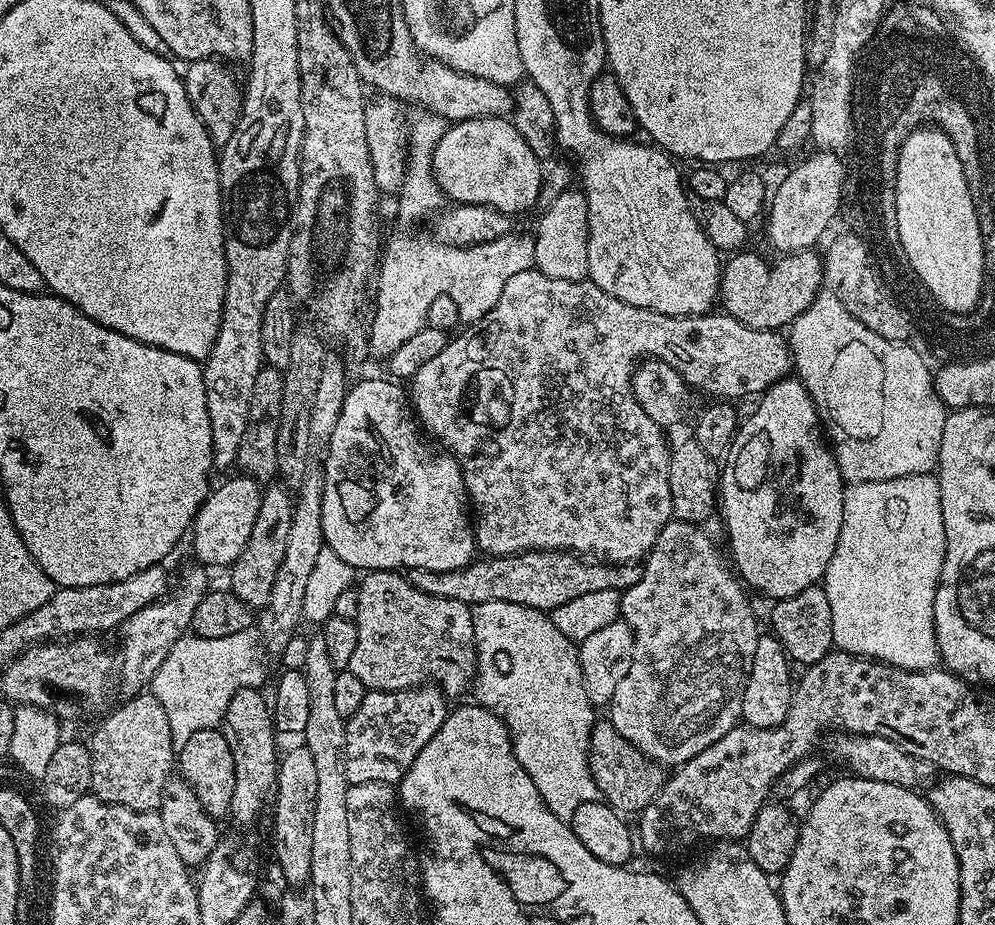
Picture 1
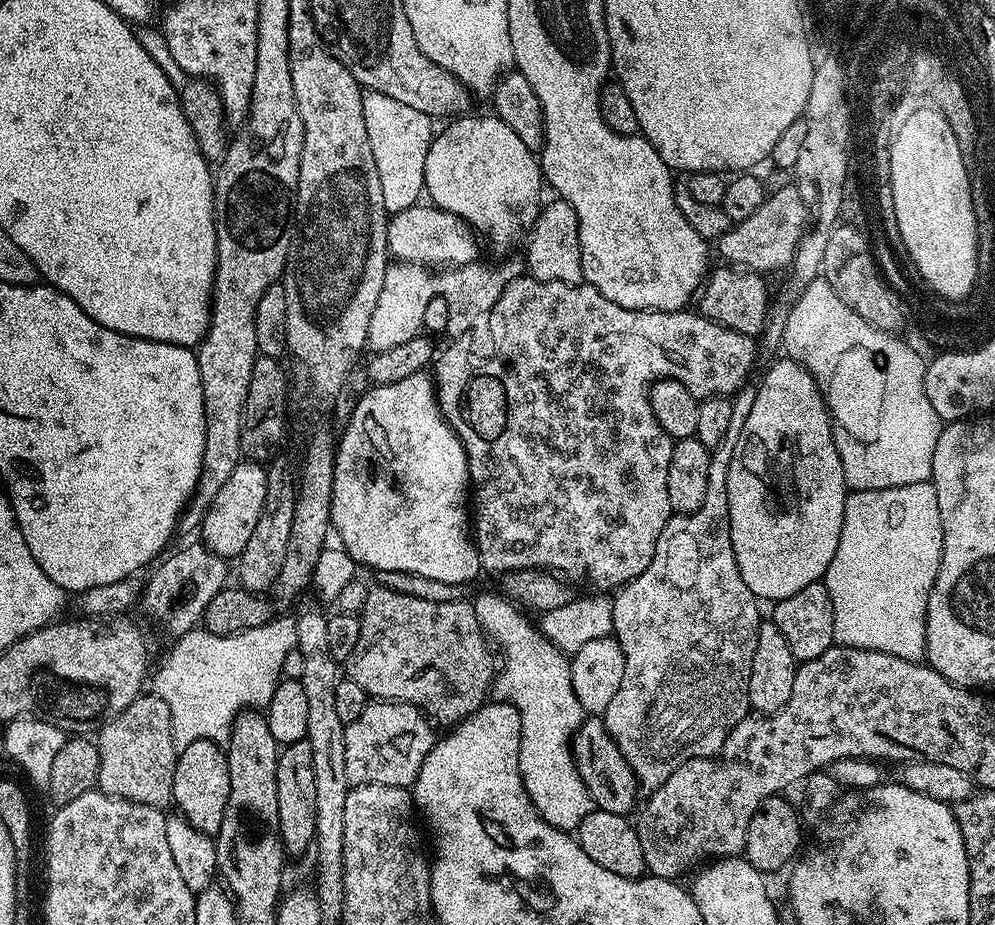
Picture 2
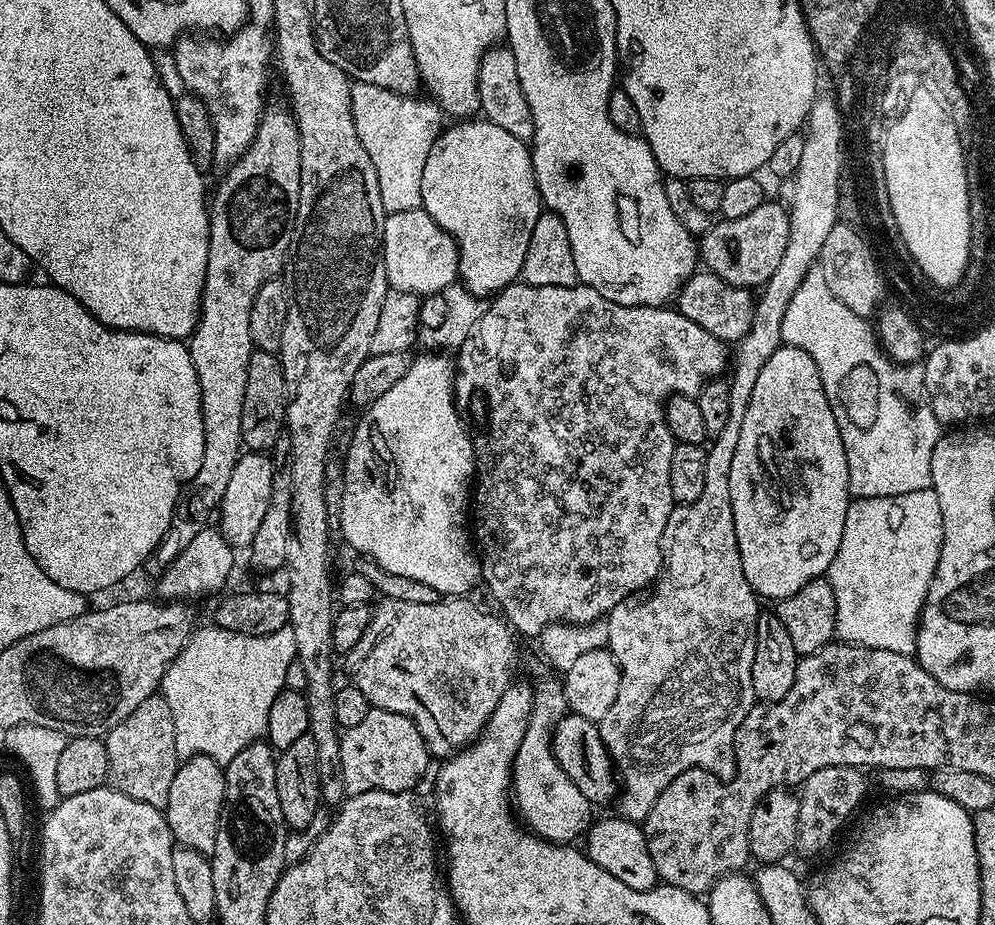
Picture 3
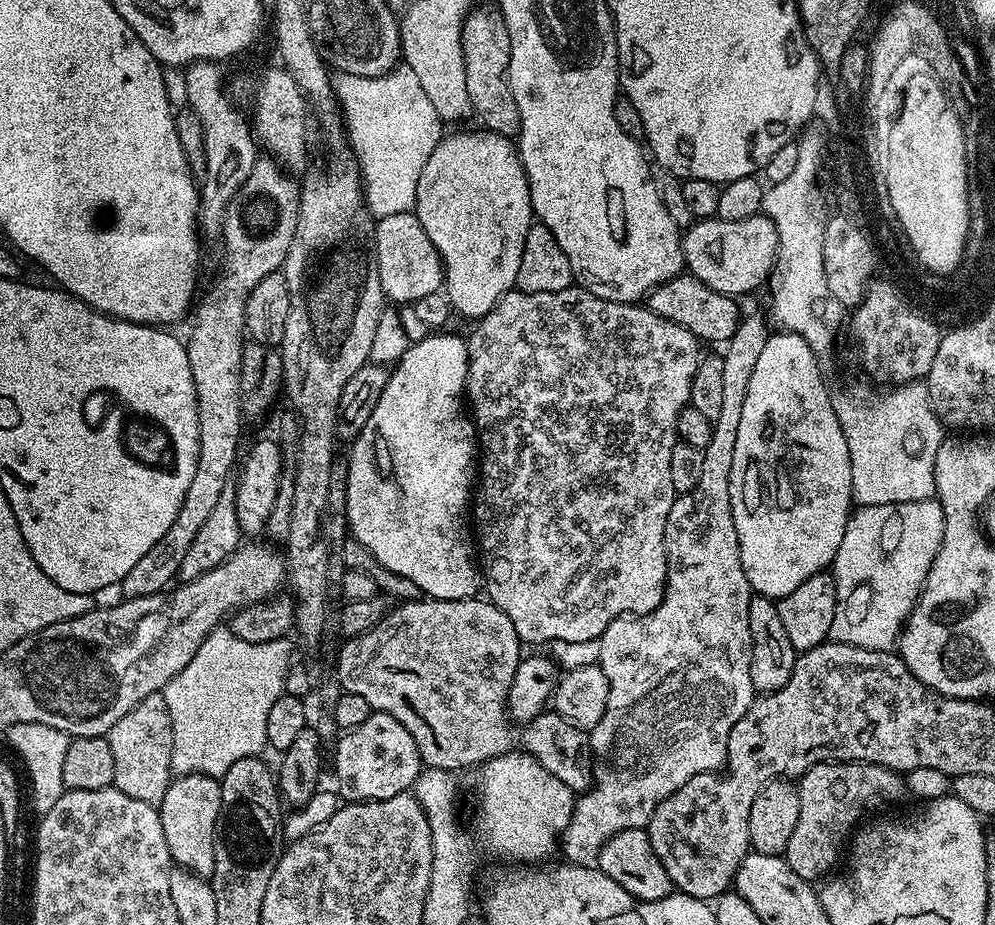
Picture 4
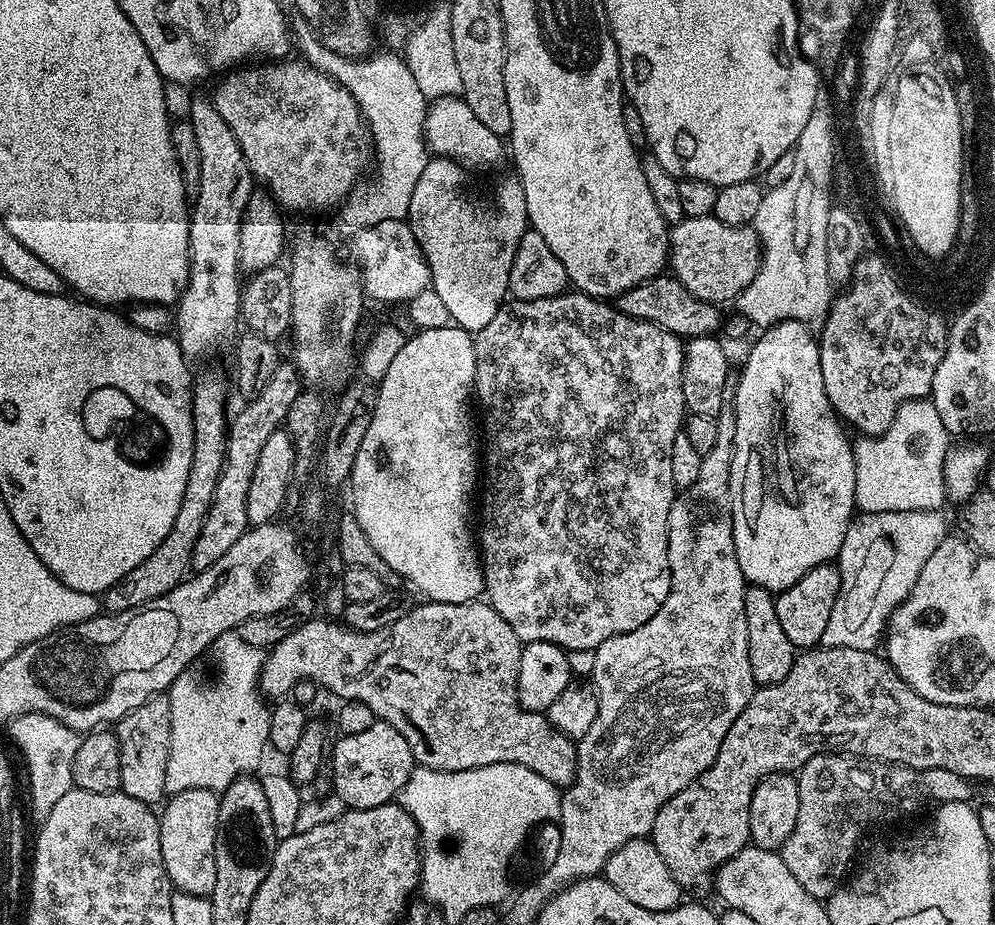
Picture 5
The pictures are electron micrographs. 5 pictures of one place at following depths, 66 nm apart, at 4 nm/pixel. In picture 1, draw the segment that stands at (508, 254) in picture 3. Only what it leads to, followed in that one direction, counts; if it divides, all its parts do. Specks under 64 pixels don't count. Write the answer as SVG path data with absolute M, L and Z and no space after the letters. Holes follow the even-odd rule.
M503 116L494 118L474 118L473 120L458 120L451 126L443 129L442 138L432 155L432 173L440 191L449 201L457 205L485 204L498 211L509 214L524 212L527 208L536 208L540 198L540 177L542 175L542 162L526 146L526 138L518 134L511 119Z

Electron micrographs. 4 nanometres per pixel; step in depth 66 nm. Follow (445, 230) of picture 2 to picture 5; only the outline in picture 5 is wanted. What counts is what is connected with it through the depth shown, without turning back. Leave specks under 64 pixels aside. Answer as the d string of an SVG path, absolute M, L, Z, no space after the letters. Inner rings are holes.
M405 219L384 220L367 228L354 237L350 247L360 269L365 295L371 299L406 304L421 290L431 287L429 264Z

